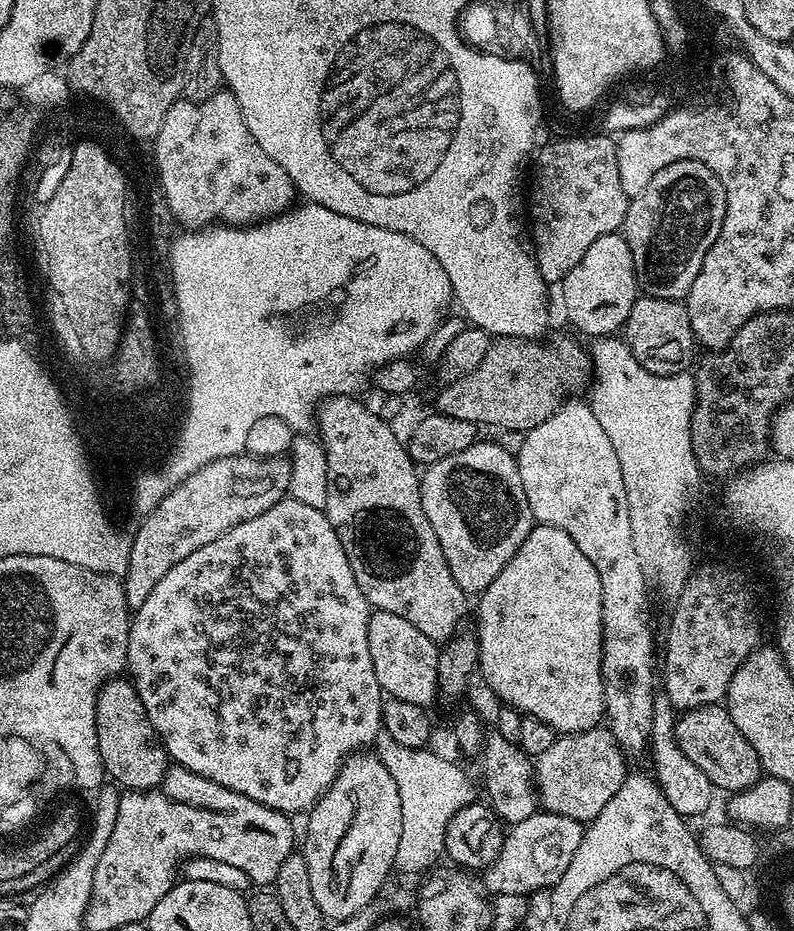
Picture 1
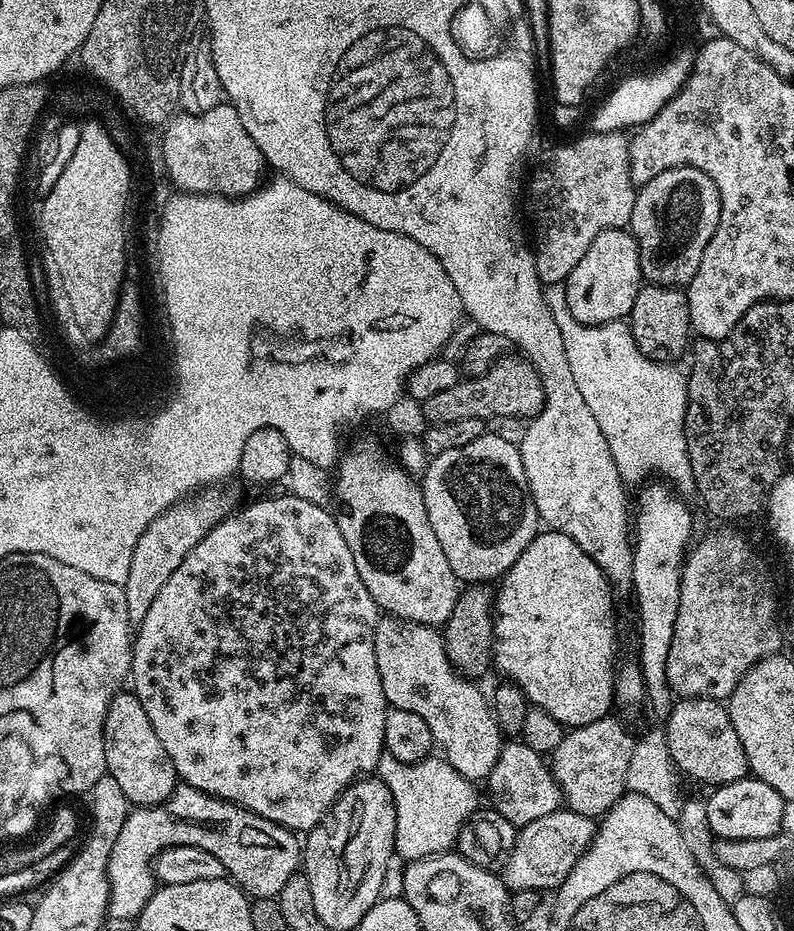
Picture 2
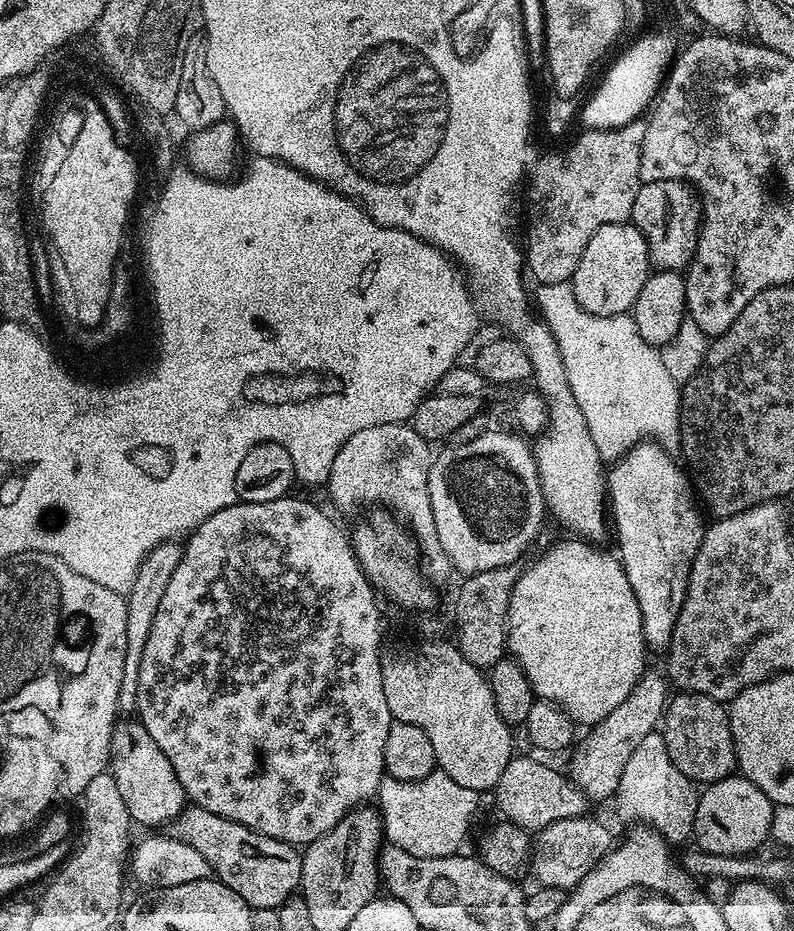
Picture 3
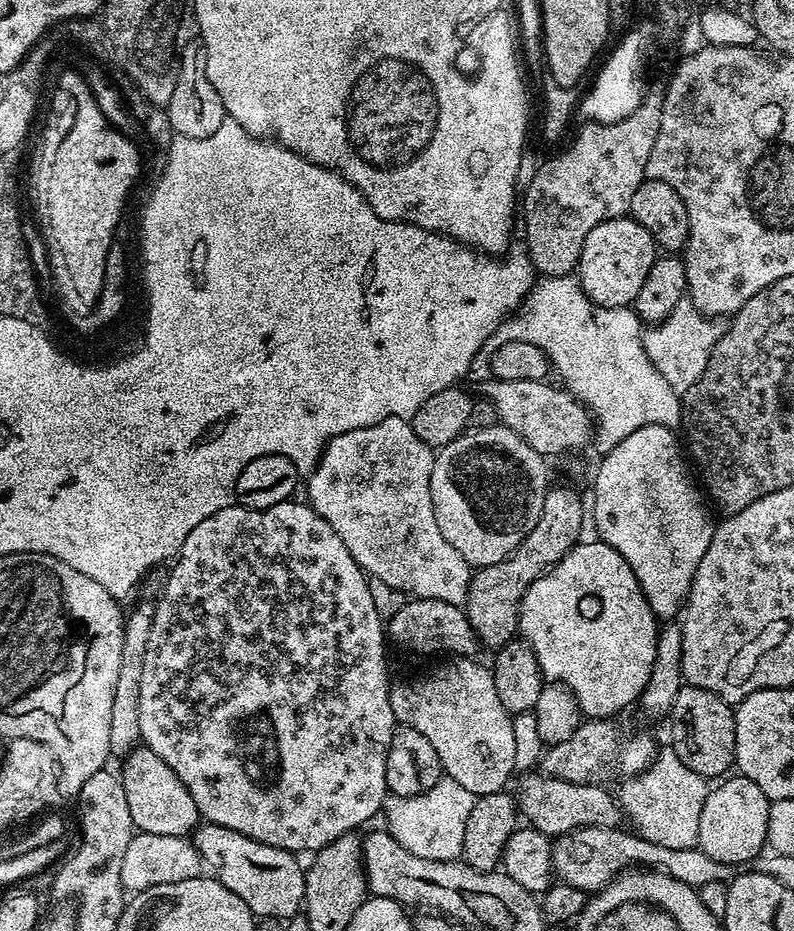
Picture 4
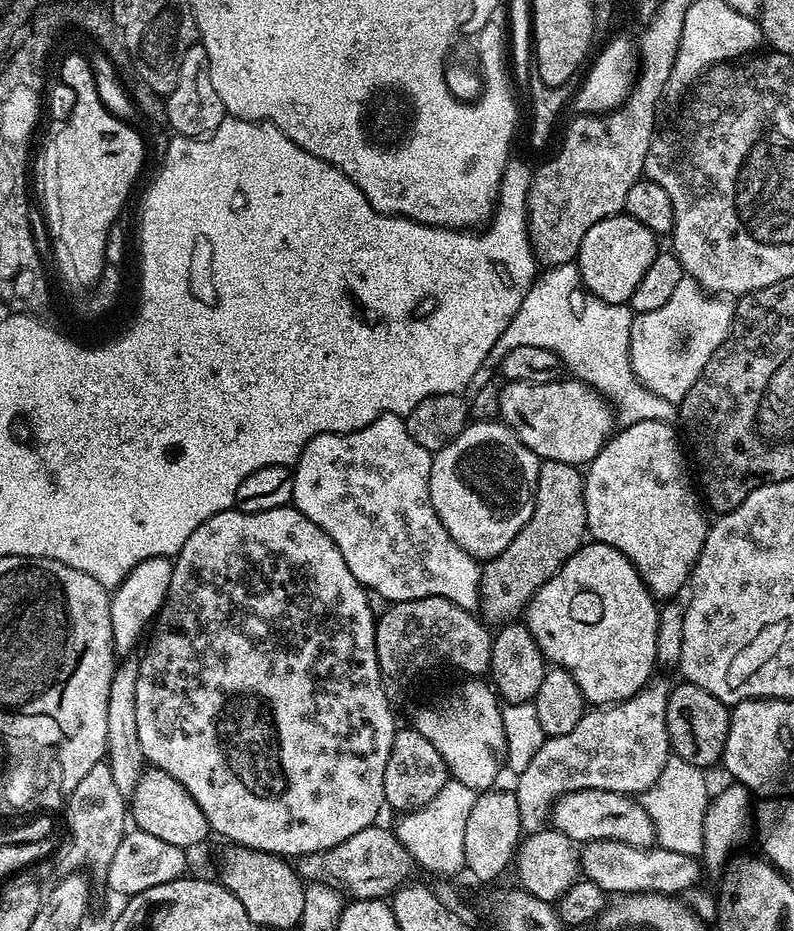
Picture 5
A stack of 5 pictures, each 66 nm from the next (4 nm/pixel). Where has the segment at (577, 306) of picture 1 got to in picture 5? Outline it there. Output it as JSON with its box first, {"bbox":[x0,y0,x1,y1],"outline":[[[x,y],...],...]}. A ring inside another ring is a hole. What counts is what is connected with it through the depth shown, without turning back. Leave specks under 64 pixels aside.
{"bbox":[574,214,658,305],"outline":[[[627,214],[594,222],[594,226],[586,230],[586,238],[582,238],[582,246],[574,261],[584,287],[606,303],[627,305],[634,290],[638,290],[638,282],[642,282],[642,274],[646,274],[646,270],[650,270],[650,262],[654,262],[658,251],[656,240],[657,233]]]}

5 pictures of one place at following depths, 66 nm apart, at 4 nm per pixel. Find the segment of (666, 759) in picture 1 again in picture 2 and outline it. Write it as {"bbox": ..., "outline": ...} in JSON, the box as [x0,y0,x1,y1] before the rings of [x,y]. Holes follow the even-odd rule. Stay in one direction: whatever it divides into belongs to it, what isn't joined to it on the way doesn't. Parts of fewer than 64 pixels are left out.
{"bbox":[631,485,693,722],"outline":[[[661,485],[641,489],[640,513],[634,516],[631,589],[636,592],[636,610],[640,614],[638,663],[644,675],[644,695],[650,704],[652,700],[653,714],[664,722],[674,703],[674,693],[666,678],[666,658],[670,642],[674,642],[674,621],[678,618],[680,569],[684,567],[693,536],[692,512],[687,503],[667,485]]]}

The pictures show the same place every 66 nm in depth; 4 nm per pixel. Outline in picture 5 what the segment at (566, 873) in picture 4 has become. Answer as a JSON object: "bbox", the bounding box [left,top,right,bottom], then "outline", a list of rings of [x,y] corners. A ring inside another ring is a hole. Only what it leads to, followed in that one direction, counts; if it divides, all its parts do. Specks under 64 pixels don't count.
{"bbox":[579,840,702,896],"outline":[[[590,840],[579,849],[579,854],[583,875],[607,894],[657,892],[663,896],[676,896],[701,883],[702,864],[697,857],[659,846],[635,848],[617,840]]]}

